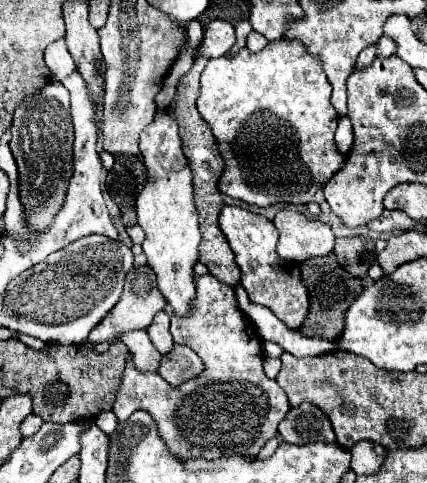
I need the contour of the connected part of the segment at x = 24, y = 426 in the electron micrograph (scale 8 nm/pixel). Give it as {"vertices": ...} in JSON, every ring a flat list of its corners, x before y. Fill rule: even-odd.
{"vertices":[[31,414,31,416,27,416,27,418,21,422,21,434,23,434,23,436,31,436,31,434,35,434,35,432,39,430,41,424,43,424,43,420,41,420,37,414]]}

